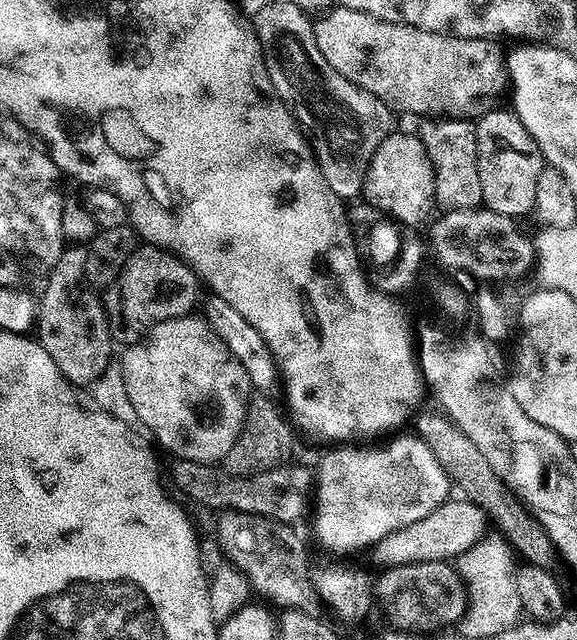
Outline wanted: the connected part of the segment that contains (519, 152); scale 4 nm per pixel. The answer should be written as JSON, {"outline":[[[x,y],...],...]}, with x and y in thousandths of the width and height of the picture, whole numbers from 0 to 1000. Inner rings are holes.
{"outline":[[[887,172],[847,175],[827,195],[827,258],[837,291],[835,320],[858,334],[905,341],[927,327],[927,284],[941,252],[929,222]]]}

